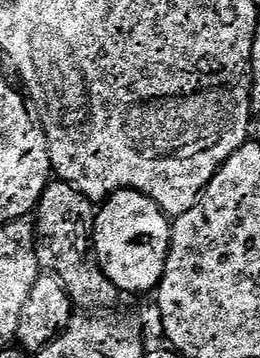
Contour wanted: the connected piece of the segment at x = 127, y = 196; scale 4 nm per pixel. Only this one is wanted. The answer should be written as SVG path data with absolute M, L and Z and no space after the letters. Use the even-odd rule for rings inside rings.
M120 189L97 209L97 224L93 227L93 248L102 271L111 283L117 285L118 290L152 294L161 283L165 260L169 254L170 236L170 218L150 197L144 197L134 189Z

